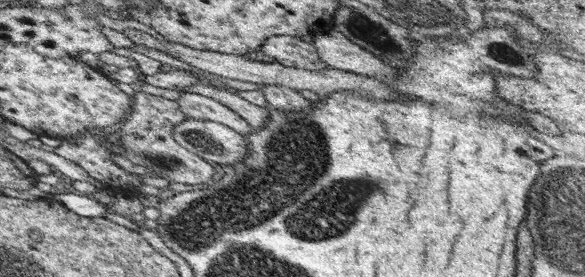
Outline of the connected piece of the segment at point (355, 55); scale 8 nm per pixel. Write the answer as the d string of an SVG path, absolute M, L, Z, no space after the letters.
M337 29L316 33L313 46L317 48L319 58L327 68L343 70L360 75L370 76L379 80L395 77L397 67L387 64L383 59L373 56L359 45L351 42Z

